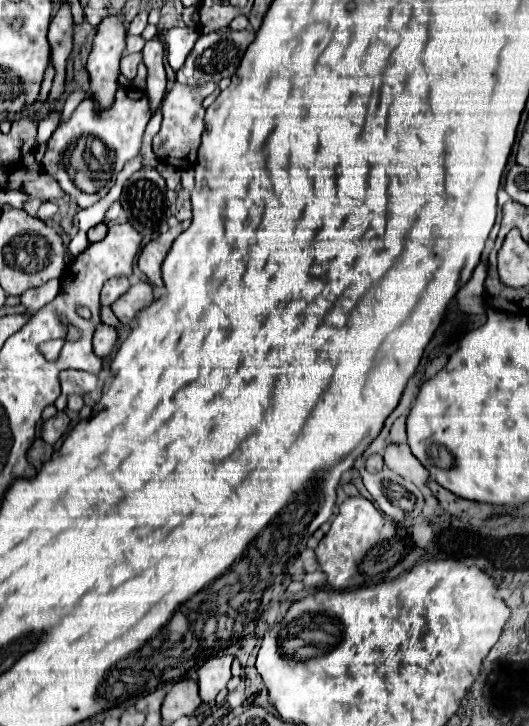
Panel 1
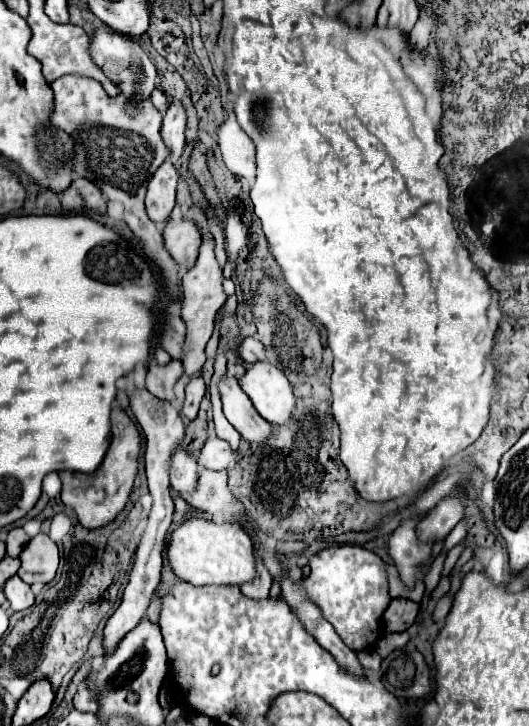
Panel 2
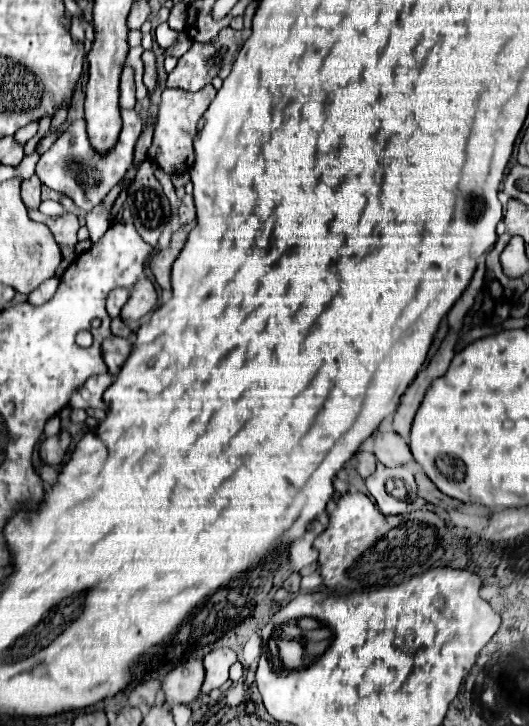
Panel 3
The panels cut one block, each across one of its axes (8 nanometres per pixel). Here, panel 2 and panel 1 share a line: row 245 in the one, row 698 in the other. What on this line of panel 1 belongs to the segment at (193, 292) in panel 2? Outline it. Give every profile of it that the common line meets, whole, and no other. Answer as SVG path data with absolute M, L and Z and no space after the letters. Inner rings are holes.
M228 654L228 656L212 658L198 668L198 686L200 686L202 702L212 702L216 694L222 688L226 688L228 680L232 678L232 672L230 672L232 662L234 662L234 656Z

